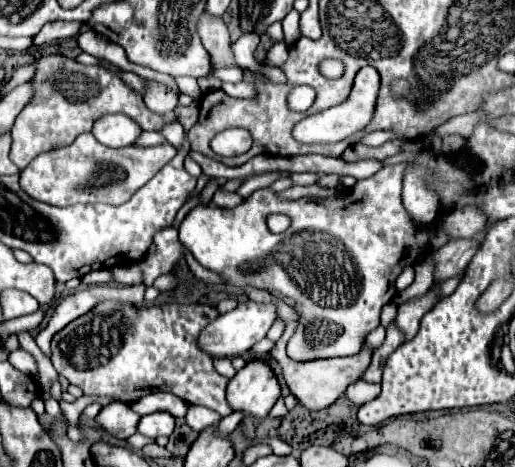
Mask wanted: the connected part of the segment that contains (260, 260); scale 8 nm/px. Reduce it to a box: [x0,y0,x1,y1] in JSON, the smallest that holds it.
[178,164,430,362]

